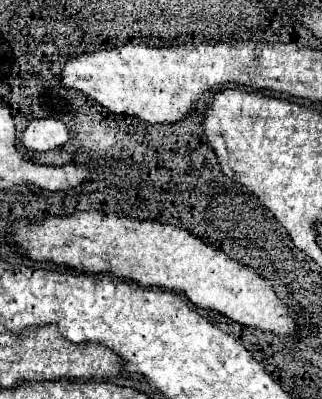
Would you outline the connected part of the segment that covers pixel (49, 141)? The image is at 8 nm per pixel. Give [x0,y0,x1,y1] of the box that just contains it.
[20,118,68,152]

